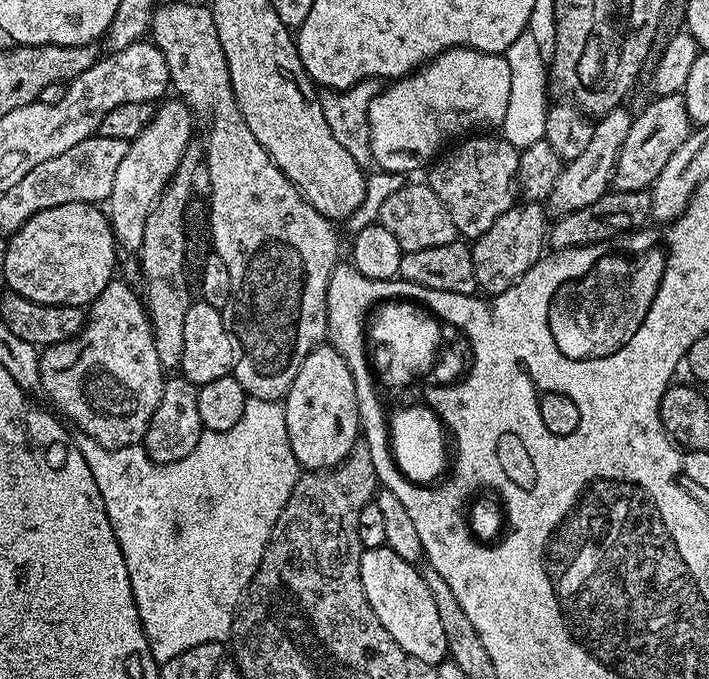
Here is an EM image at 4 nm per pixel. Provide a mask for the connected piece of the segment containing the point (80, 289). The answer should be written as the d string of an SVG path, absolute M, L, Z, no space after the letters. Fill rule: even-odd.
M95 203L54 206L36 213L10 236L5 247L5 282L11 291L34 302L88 306L114 278L116 252L112 226Z

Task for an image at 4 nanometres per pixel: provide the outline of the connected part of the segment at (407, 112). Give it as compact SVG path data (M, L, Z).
M457 48L449 49L446 52L440 53L439 56L426 64L417 74L397 82L389 83L385 88L388 89L381 96L375 97L373 95L369 99L366 109L366 124L369 129L372 127L372 156L388 172L412 172L415 168L422 167L421 169L423 169L449 142L455 141L457 138L467 137L469 134L479 133L481 130L496 130L501 127L503 118L506 117L506 108L510 105L510 66L507 65L503 55L495 52L475 52L472 49Z

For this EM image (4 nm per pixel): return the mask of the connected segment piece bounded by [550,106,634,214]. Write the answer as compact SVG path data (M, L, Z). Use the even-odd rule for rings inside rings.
M621 106L603 113L595 121L594 138L590 138L586 150L582 150L578 158L565 163L550 197L550 204L557 208L557 213L570 212L573 208L585 208L609 191L612 174L616 171L616 159L622 150L626 134L630 134L630 126L634 119L633 113L631 111L628 113L626 109L627 107Z

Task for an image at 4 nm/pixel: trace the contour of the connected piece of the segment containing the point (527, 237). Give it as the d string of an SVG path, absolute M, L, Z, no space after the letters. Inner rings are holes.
M517 202L510 210L506 210L506 214L502 214L502 218L498 218L498 222L494 222L494 226L490 226L490 230L486 230L486 234L477 236L471 241L474 274L481 293L495 294L510 290L510 286L518 283L536 265L536 261L541 259L545 251L544 244L546 248L546 233L550 228L550 220L544 217L544 207L545 205L540 202Z

